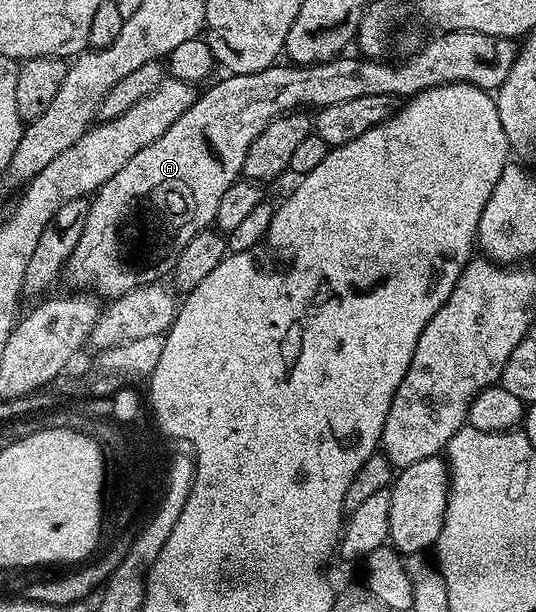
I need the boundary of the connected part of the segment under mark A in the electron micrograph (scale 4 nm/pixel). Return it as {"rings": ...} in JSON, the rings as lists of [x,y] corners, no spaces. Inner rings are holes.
{"rings":[[[449,30],[437,33],[435,36],[437,38],[430,39],[421,50],[414,51],[409,58],[404,58],[401,62],[396,62],[397,60],[377,60],[363,56],[355,56],[356,58],[337,56],[328,62],[283,64],[284,66],[273,64],[267,66],[262,72],[224,76],[221,82],[214,83],[205,94],[203,91],[197,97],[196,103],[190,108],[186,108],[186,112],[182,116],[178,116],[178,120],[174,120],[174,124],[170,124],[170,128],[166,128],[166,132],[162,132],[162,136],[158,136],[158,140],[154,140],[154,144],[146,144],[146,148],[142,148],[142,152],[134,152],[134,156],[130,156],[130,160],[126,160],[126,164],[122,164],[122,168],[118,168],[118,172],[114,172],[114,176],[110,176],[110,180],[106,180],[106,184],[102,184],[99,190],[91,195],[88,202],[88,215],[82,228],[82,236],[78,236],[78,244],[74,244],[74,252],[68,257],[66,278],[68,274],[68,282],[72,285],[69,287],[75,288],[80,292],[91,292],[104,300],[113,300],[122,297],[124,293],[128,293],[139,286],[159,283],[164,278],[162,277],[163,274],[171,275],[176,261],[180,259],[180,253],[186,248],[186,244],[190,244],[190,240],[194,240],[194,236],[198,236],[198,232],[209,229],[215,223],[218,203],[221,202],[226,188],[230,188],[230,184],[234,184],[243,175],[246,152],[250,152],[250,144],[254,144],[256,137],[274,119],[279,118],[285,112],[296,112],[301,108],[308,108],[304,106],[313,105],[312,107],[319,108],[330,104],[342,104],[342,100],[358,100],[358,96],[392,96],[396,100],[407,100],[416,94],[421,94],[424,90],[429,90],[435,86],[445,86],[451,82],[465,82],[471,86],[495,92],[504,83],[506,76],[510,76],[510,68],[514,68],[518,46],[513,39],[503,38],[502,36],[486,36],[482,32],[470,32],[469,30]]]}

